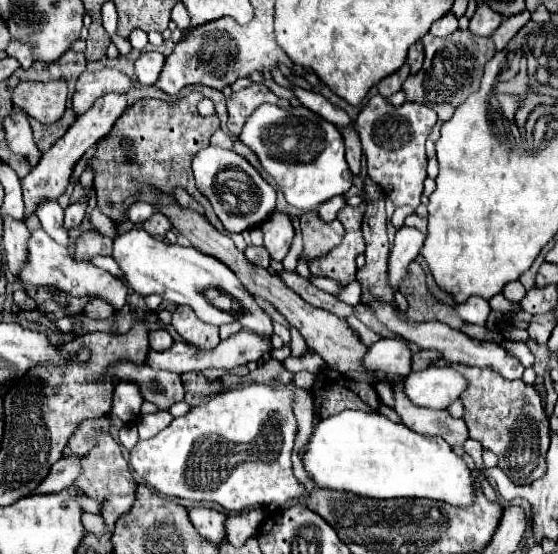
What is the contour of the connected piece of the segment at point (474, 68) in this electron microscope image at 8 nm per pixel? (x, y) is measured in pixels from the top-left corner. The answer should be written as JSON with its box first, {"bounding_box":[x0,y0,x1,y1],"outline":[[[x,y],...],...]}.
{"bounding_box":[403,30,487,116],"outline":[[[457,30],[447,38],[435,38],[431,34],[423,36],[425,62],[421,72],[409,76],[403,84],[407,102],[417,104],[439,104],[439,116],[449,116],[457,106],[465,102],[469,94],[479,88],[483,66],[487,62],[487,52],[477,48],[477,38],[469,30]]]}

